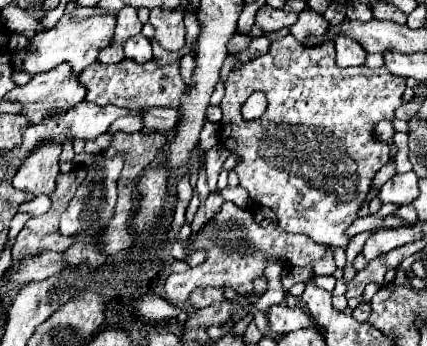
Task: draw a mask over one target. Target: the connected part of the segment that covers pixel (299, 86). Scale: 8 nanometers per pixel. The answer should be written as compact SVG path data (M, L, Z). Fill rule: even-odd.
M289 34L272 41L265 56L253 58L233 70L225 82L225 96L221 102L221 142L239 158L233 170L239 176L239 184L249 192L251 202L271 208L279 216L279 226L285 232L307 234L319 244L345 248L349 242L345 230L357 218L357 210L369 194L373 176L389 160L387 144L375 140L373 130L379 120L395 118L395 110L401 106L405 78L389 74L385 66L341 68L333 62L333 54L333 42L303 46ZM255 90L267 94L269 106L261 118L243 122L239 112L243 98L249 98Z

